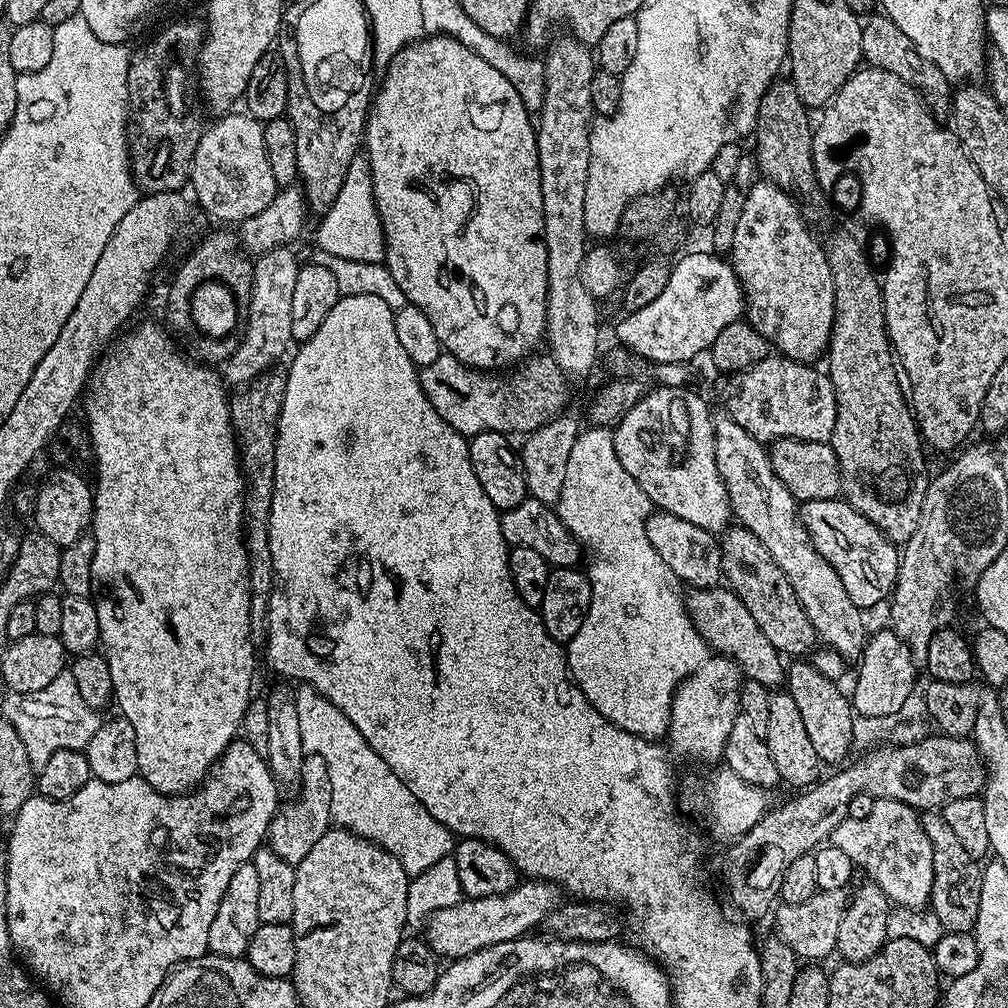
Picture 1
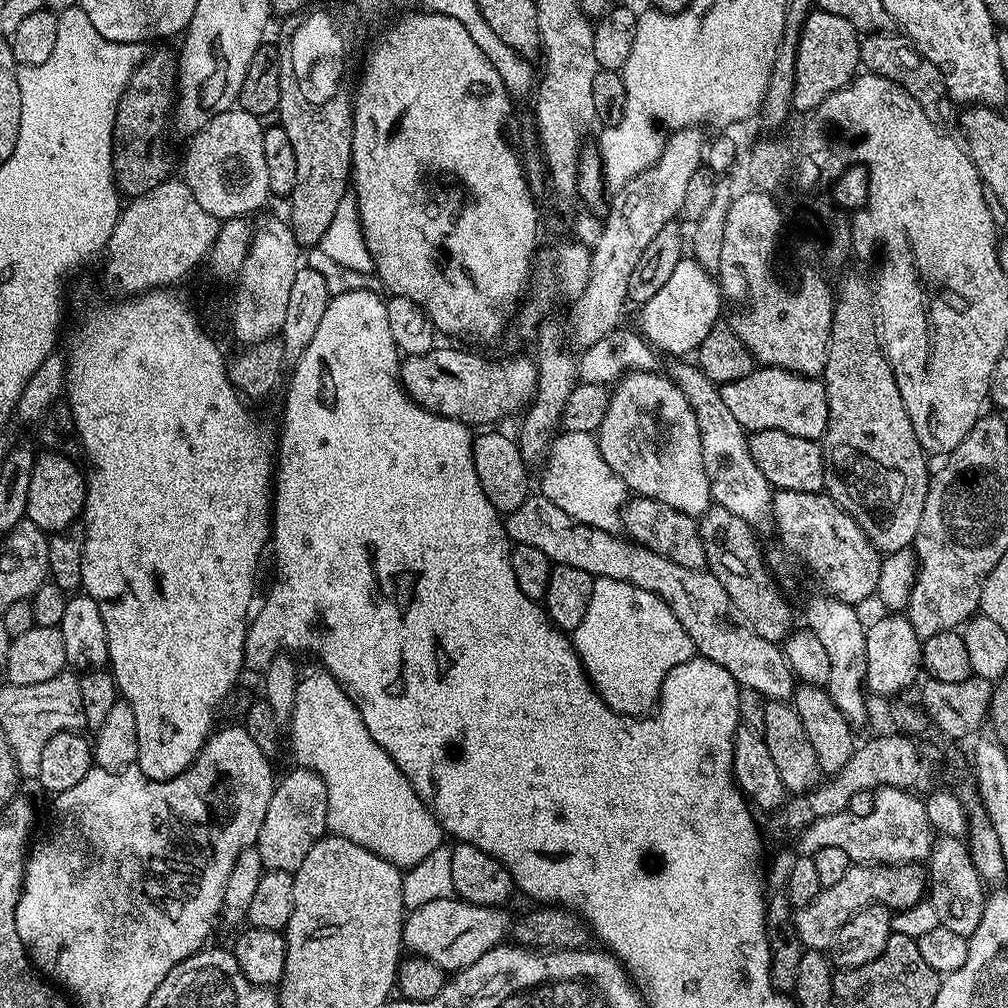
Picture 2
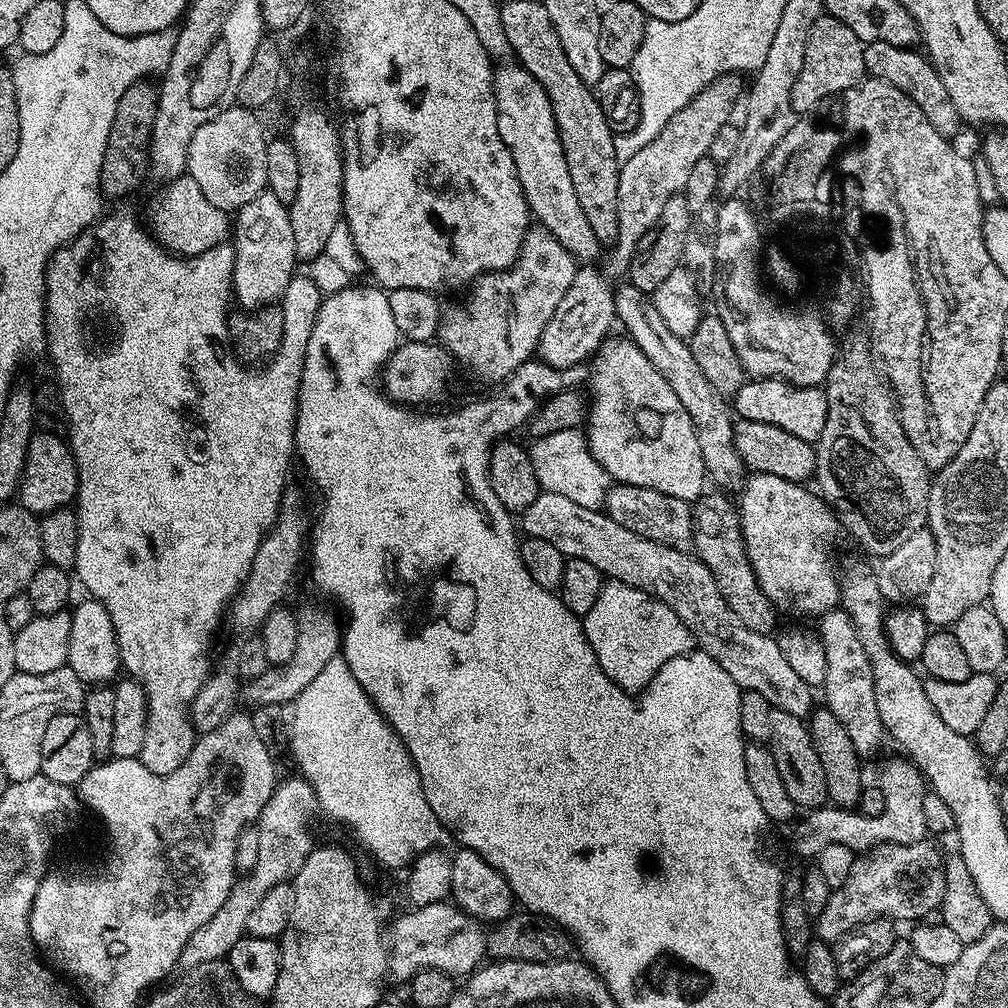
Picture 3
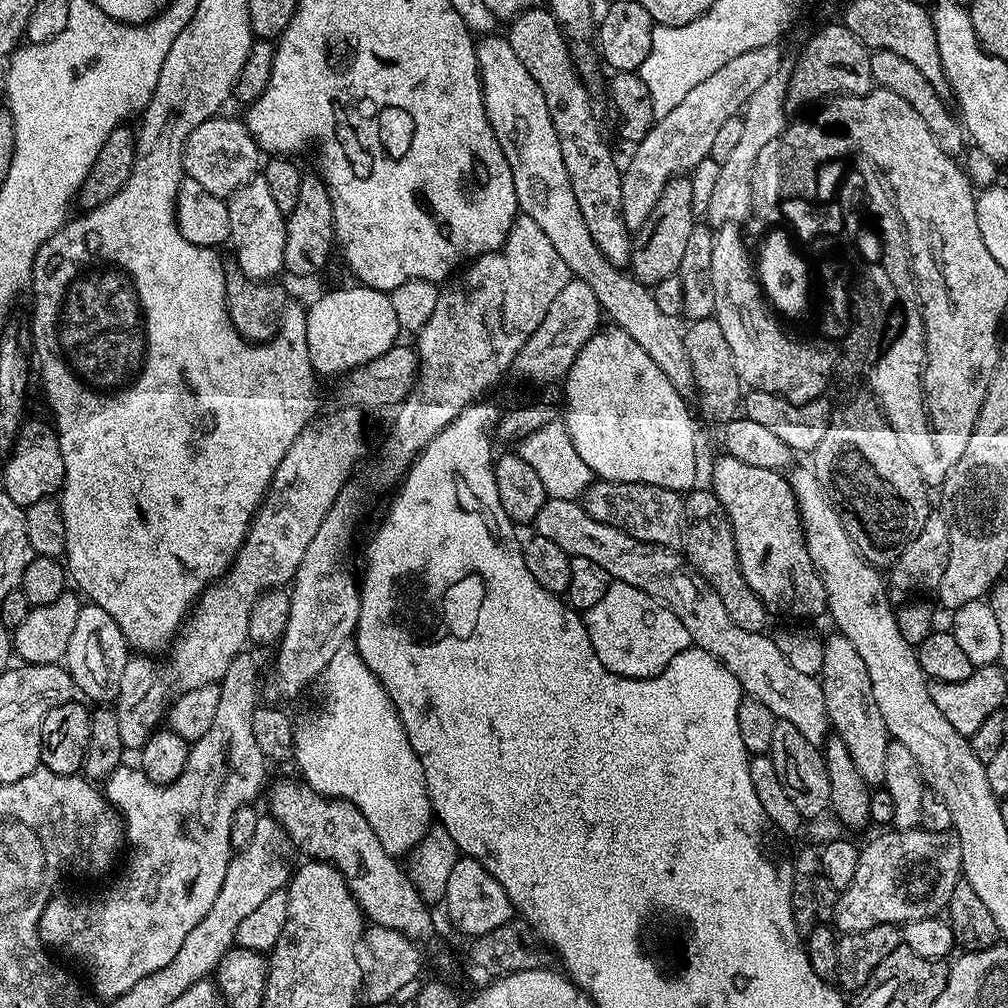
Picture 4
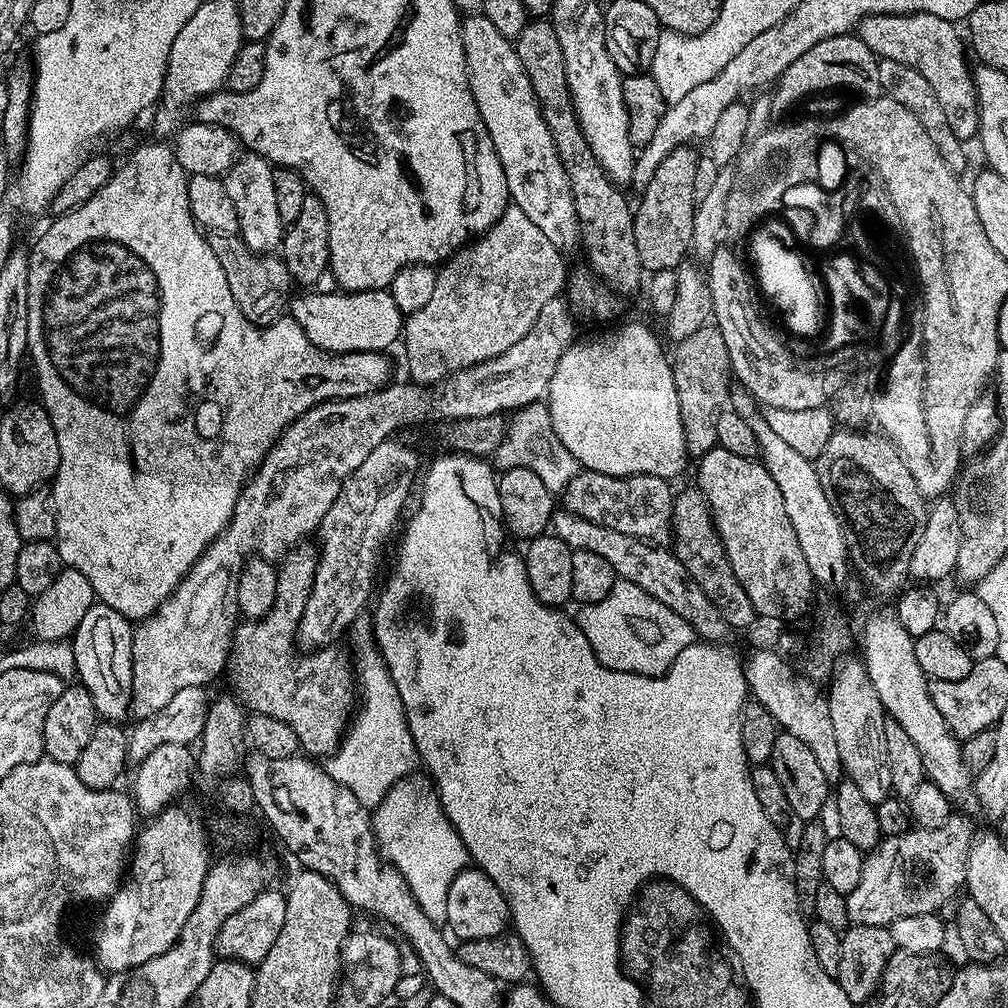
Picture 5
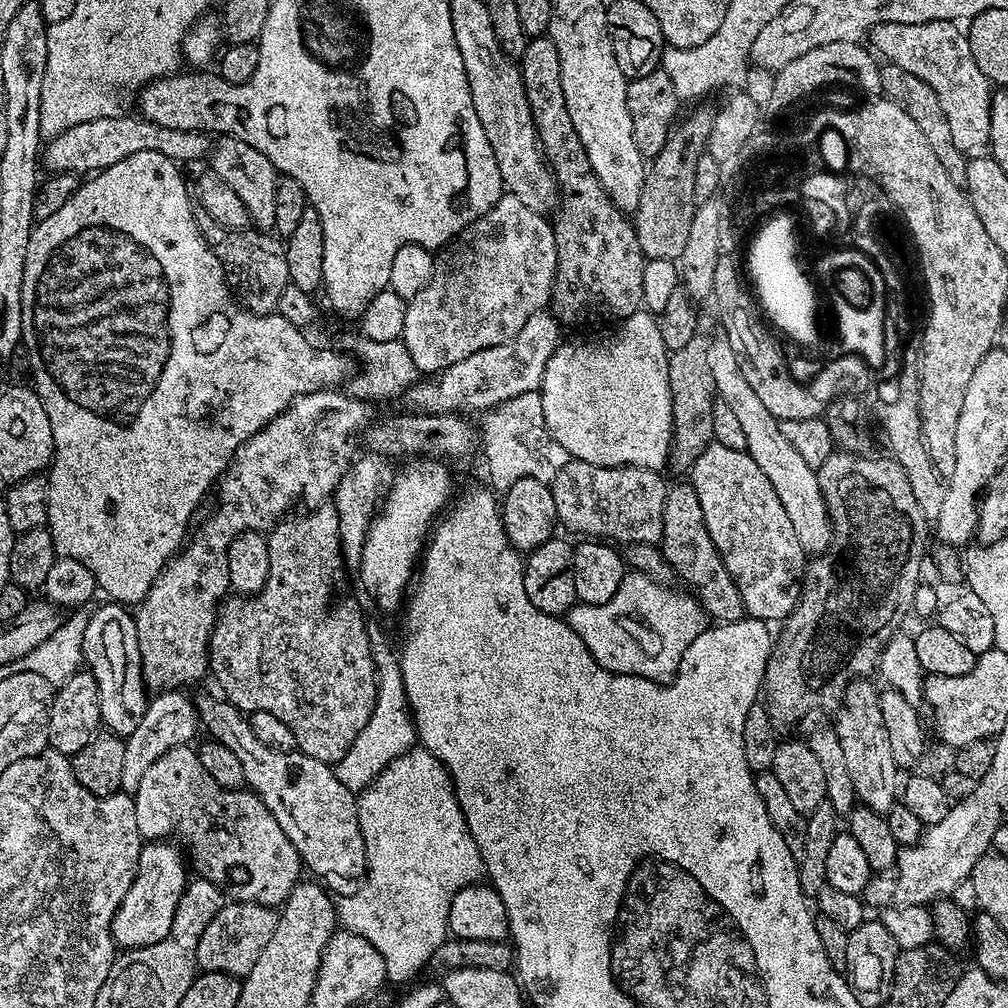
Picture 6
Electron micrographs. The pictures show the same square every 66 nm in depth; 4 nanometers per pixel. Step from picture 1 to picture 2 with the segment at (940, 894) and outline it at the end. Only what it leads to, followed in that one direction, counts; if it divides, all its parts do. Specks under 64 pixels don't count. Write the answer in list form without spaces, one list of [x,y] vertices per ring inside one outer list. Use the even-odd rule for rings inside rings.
[[[939,837],[933,843],[928,857],[928,890],[941,927],[962,937],[971,937],[978,928],[982,911],[985,909],[988,892],[984,888],[985,881],[974,866],[972,852],[969,851],[967,843],[959,837]]]

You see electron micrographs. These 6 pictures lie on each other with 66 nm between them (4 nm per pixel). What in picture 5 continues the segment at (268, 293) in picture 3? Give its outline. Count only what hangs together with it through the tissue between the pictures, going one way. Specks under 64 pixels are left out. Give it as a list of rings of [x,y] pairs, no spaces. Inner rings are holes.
[[[244,154],[223,177],[226,194],[230,194],[230,202],[238,210],[239,237],[251,252],[272,254],[281,247],[286,225],[278,215],[278,202],[274,198],[273,165],[263,156]]]

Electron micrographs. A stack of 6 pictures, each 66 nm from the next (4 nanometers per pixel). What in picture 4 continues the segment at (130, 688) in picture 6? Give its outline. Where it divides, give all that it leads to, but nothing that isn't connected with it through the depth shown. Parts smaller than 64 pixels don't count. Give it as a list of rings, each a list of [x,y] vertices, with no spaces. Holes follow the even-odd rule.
[[[88,602],[81,607],[78,614],[78,626],[74,626],[74,638],[70,638],[68,652],[63,663],[72,675],[75,691],[80,692],[89,701],[97,700],[100,706],[108,706],[115,701],[122,682],[122,672],[126,670],[126,662],[130,658],[130,649],[118,622],[106,610]]]

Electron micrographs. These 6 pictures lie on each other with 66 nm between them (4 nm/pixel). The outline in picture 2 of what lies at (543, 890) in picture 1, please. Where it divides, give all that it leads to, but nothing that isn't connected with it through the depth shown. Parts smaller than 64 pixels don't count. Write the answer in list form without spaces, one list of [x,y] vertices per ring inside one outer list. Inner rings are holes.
[[[453,897],[438,898],[409,911],[404,918],[403,947],[411,955],[425,956],[438,962],[445,973],[455,974],[466,966],[474,966],[482,954],[505,943],[510,932],[510,918],[503,907],[478,906]]]

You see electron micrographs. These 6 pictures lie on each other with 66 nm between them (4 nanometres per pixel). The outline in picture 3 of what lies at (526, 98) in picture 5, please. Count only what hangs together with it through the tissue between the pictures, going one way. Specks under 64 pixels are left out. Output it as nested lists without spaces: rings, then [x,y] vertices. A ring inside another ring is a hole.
[[[504,62],[495,69],[492,78],[493,96],[496,99],[496,125],[502,142],[514,158],[514,170],[522,186],[522,194],[528,203],[529,213],[578,262],[596,262],[600,256],[602,241],[590,230],[582,206],[578,206],[578,194],[574,194],[574,182],[570,182],[570,170],[562,150],[560,135],[554,122],[550,98],[539,82],[516,62]],[[629,282],[622,283],[623,285],[621,288],[617,287],[615,289],[614,295],[616,298],[616,319],[622,325],[624,323],[624,328],[628,331],[626,334],[627,339],[632,343],[638,346],[638,350],[642,350],[642,354],[646,354],[646,358],[650,362],[650,366],[654,366],[654,370],[658,370],[658,374],[662,374],[662,378],[666,378],[666,383],[669,384],[670,390],[674,390],[674,394],[678,394],[678,402],[682,402],[682,406],[686,406],[686,414],[690,414],[690,418],[692,419],[692,425],[694,426],[694,430],[696,431],[696,437],[698,438],[698,450],[702,450],[702,462],[704,463],[704,471],[706,473],[707,479],[709,481],[712,480],[717,489],[720,490],[729,490],[728,488],[735,489],[737,485],[741,483],[745,479],[746,476],[746,469],[744,463],[742,462],[742,458],[738,454],[738,450],[734,446],[734,430],[732,429],[732,425],[734,423],[733,417],[730,415],[728,417],[728,412],[726,409],[723,408],[721,397],[716,395],[716,391],[712,386],[710,386],[710,382],[706,382],[706,374],[702,374],[701,368],[698,366],[698,362],[694,362],[694,354],[690,350],[690,346],[688,345],[687,339],[682,336],[678,336],[674,334],[668,326],[666,326],[666,322],[662,322],[662,316],[658,314],[658,310],[652,304],[650,299],[649,293],[643,292],[642,290],[638,290],[635,288],[634,285],[630,284]]]

